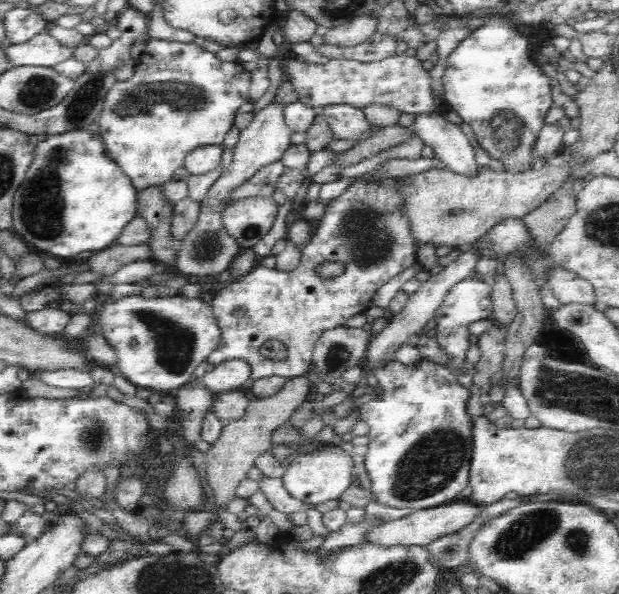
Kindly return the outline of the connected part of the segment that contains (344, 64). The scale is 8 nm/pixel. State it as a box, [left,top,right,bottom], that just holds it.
[284,54,441,114]

